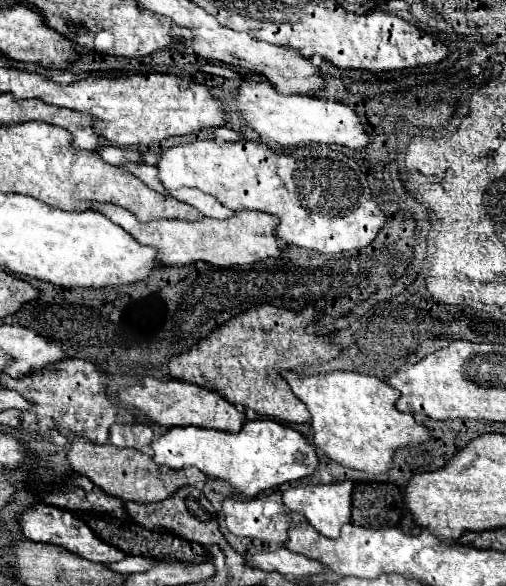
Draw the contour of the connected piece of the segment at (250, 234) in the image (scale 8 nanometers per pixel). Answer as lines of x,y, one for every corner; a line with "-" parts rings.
91,202
91,208
97,212
103,212
111,222
127,230
139,244
155,248
159,258
157,262
161,262
163,266
183,266
197,260
205,260
215,266
235,266
235,264
251,264
263,258
279,256
279,244
275,238
275,226
279,224
279,220
265,212
255,212
245,208
245,210
233,212
233,216
225,220
205,216
199,222
167,220
167,218
139,222
129,210
115,204

